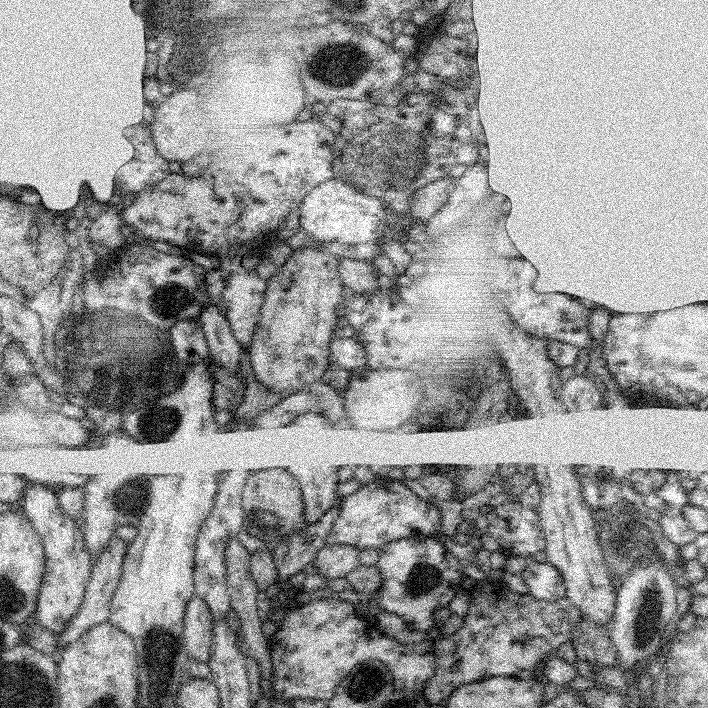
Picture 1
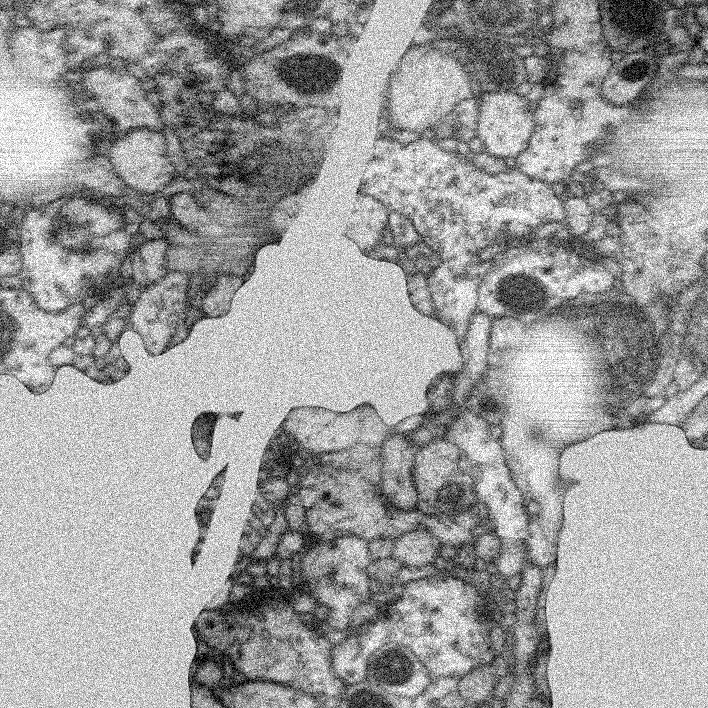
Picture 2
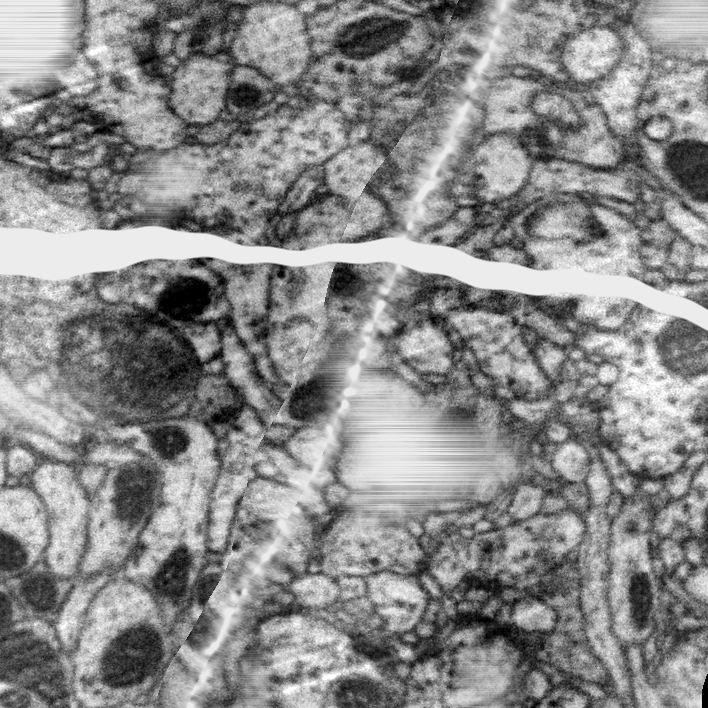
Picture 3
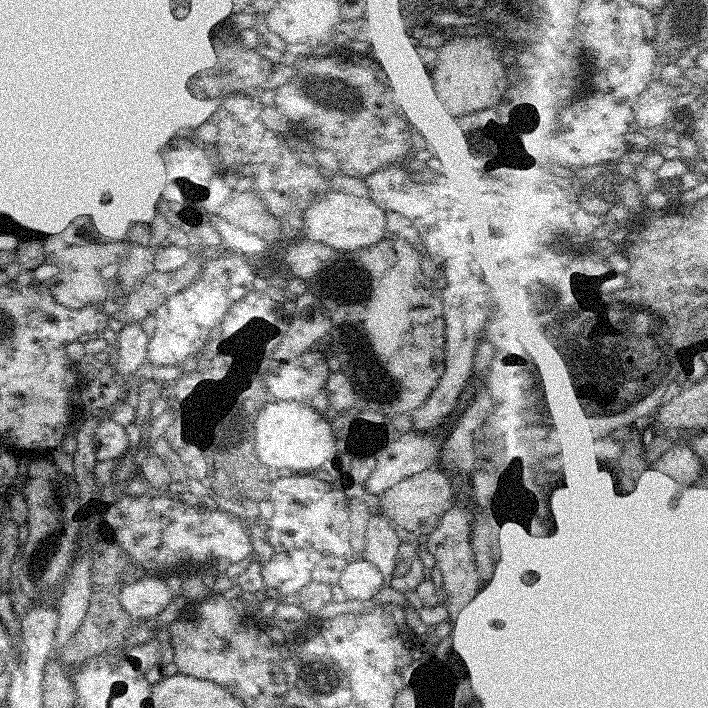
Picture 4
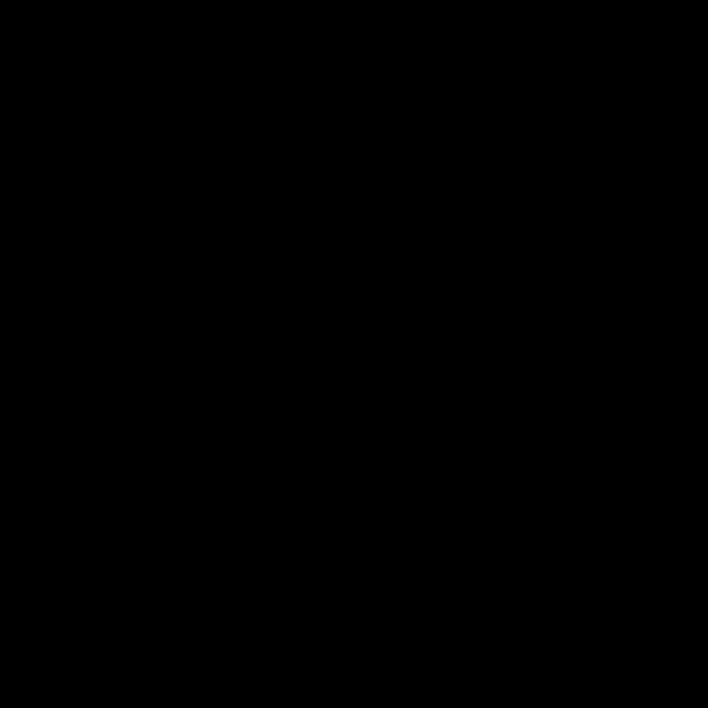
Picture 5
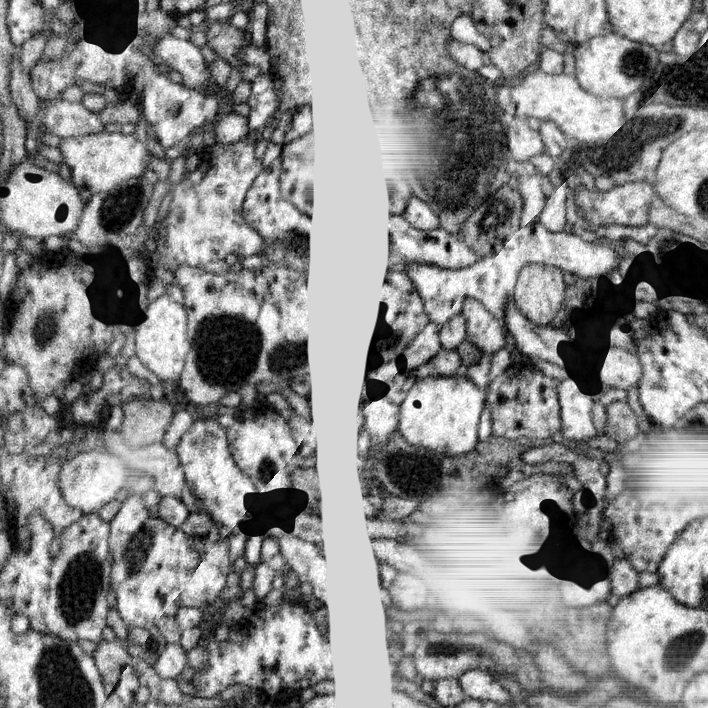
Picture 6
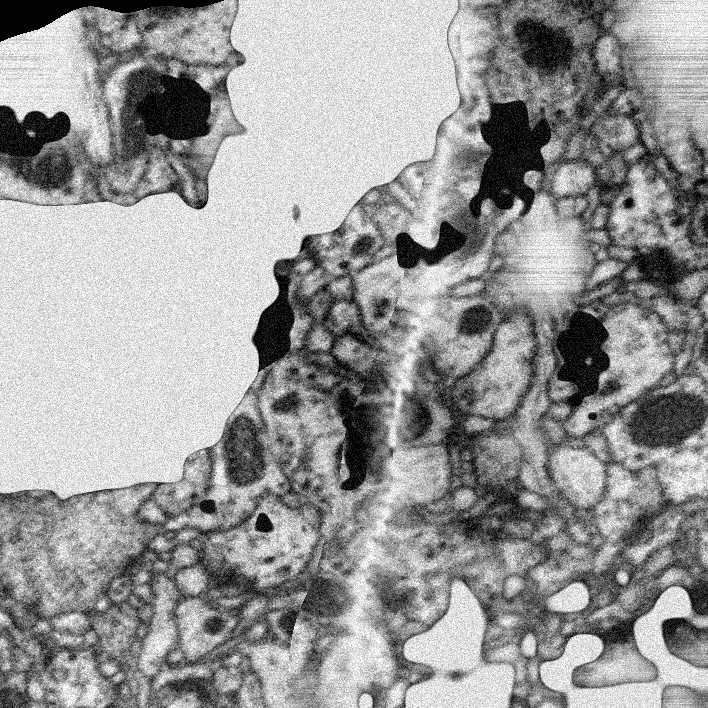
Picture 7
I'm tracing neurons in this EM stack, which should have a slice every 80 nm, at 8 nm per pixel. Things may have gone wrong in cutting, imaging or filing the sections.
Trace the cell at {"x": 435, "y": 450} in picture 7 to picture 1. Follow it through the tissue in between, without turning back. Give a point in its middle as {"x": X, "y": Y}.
{"x": 335, "y": 211}

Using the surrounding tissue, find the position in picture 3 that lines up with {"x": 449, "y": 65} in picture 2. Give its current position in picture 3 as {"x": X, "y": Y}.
{"x": 253, "y": 27}

